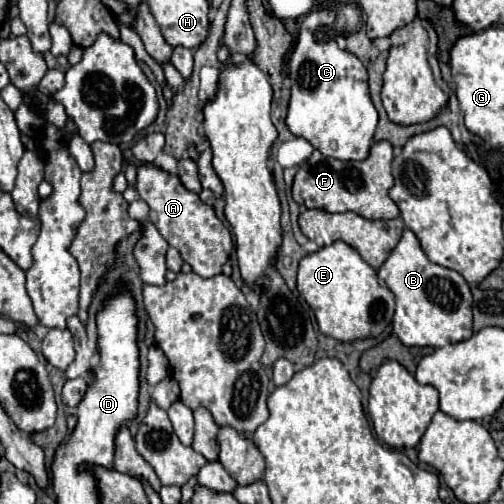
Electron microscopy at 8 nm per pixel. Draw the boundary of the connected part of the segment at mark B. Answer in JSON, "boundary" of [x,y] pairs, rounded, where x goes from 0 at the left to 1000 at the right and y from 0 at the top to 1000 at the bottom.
{"boundary":[[[802,454],[790,486],[750,534],[750,550],[786,589],[778,649],[802,685],[877,688],[937,665],[937,581],[925,554],[909,538],[857,522],[813,454]]]}

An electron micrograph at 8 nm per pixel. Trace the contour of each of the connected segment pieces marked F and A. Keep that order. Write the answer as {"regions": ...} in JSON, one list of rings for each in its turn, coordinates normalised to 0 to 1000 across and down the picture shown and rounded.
{"regions":[[[[750,280],[738,288],[734,308],[722,319],[675,319],[659,312],[643,312],[631,296],[619,312],[595,327],[583,367],[579,391],[591,407],[607,415],[643,415],[651,423],[683,423],[702,419],[726,435],[782,435],[794,427],[782,399],[770,391],[770,375],[782,367],[774,323],[778,323],[778,288],[770,280]]],[[[306,323],[278,327],[270,359],[278,395],[298,407],[298,438],[313,450],[321,470],[357,498],[361,514],[381,526],[381,538],[397,550],[421,550],[440,542],[440,526],[456,510],[460,466],[429,431],[425,415],[409,407],[385,379],[373,379],[353,347],[341,347]]]]}

